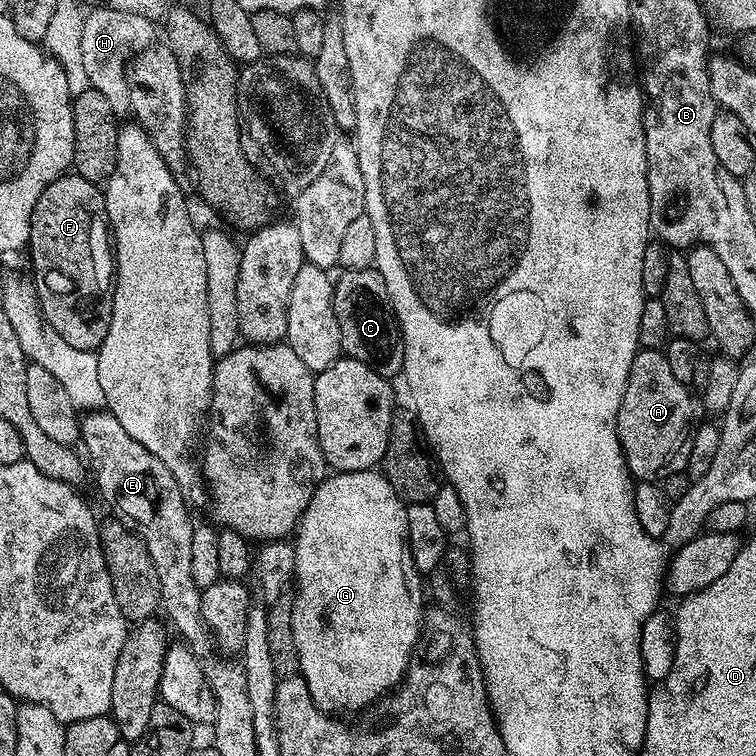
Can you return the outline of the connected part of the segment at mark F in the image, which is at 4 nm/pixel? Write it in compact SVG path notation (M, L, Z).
M65 174L59 176L54 182L42 190L38 202L32 211L30 218L30 234L28 235L28 246L26 255L32 259L32 268L34 273L34 283L36 289L36 299L39 301L40 310L43 312L45 324L53 331L62 336L63 341L68 342L77 350L95 353L100 347L100 343L106 338L106 330L110 330L110 314L112 313L112 289L116 287L116 262L114 259L114 244L110 239L110 225L108 222L108 211L106 211L106 202L101 185L92 184L86 178L75 174Z

